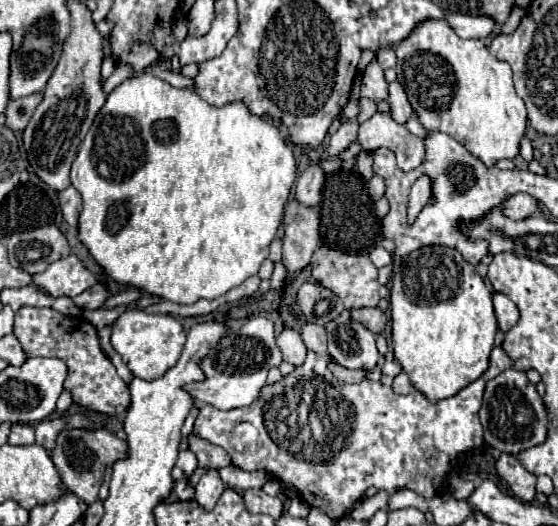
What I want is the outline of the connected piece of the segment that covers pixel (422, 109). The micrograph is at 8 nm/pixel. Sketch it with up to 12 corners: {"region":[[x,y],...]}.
{"region":[[445,21],[395,45],[419,123],[487,167],[527,111],[511,67]]}

